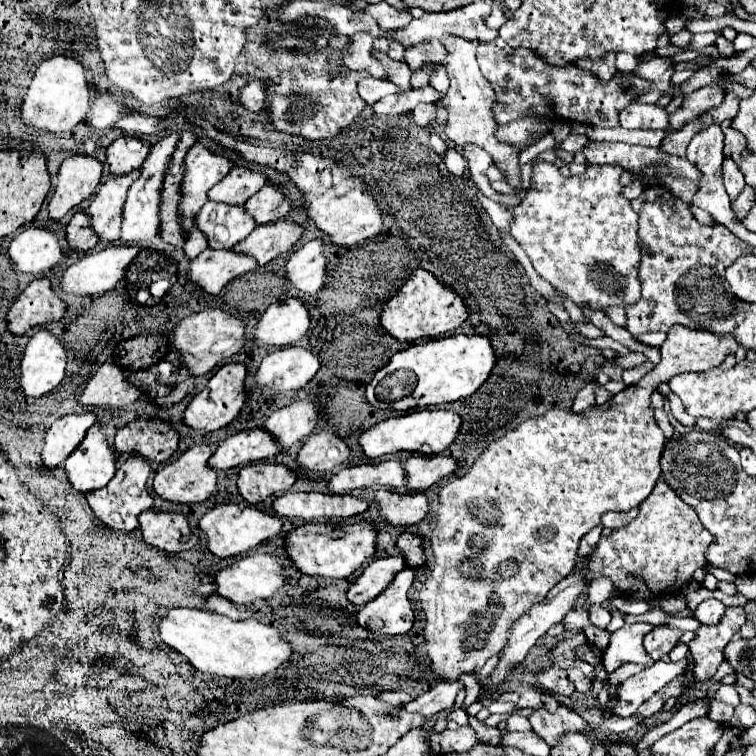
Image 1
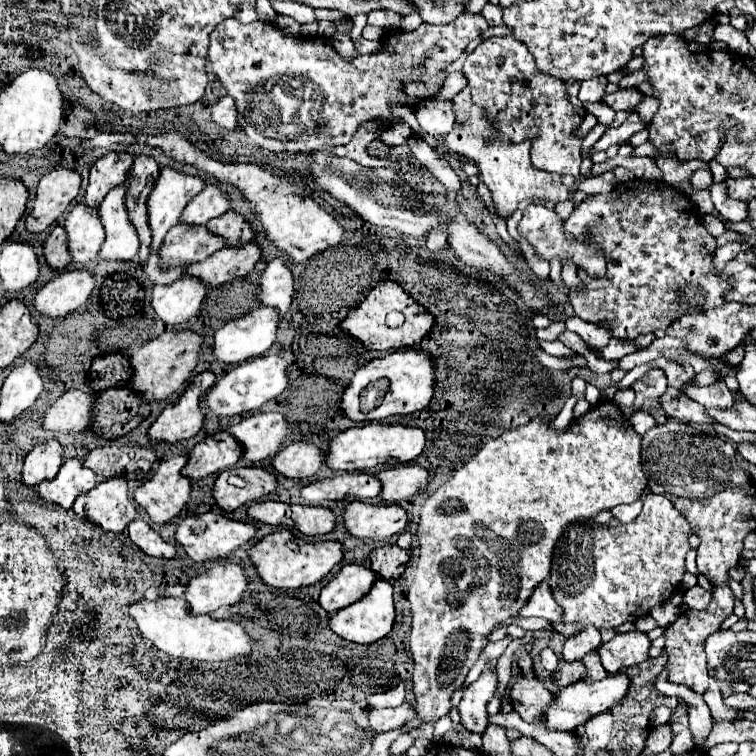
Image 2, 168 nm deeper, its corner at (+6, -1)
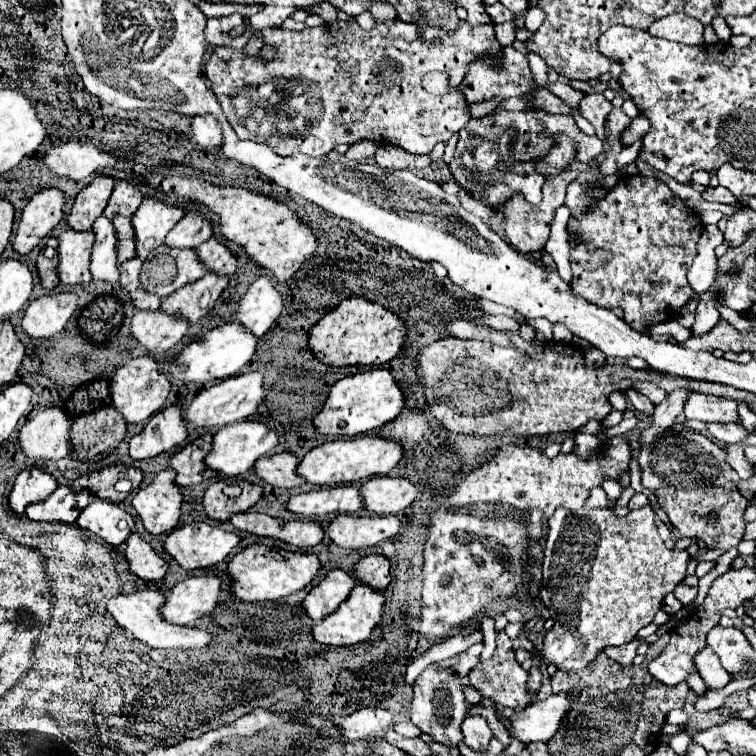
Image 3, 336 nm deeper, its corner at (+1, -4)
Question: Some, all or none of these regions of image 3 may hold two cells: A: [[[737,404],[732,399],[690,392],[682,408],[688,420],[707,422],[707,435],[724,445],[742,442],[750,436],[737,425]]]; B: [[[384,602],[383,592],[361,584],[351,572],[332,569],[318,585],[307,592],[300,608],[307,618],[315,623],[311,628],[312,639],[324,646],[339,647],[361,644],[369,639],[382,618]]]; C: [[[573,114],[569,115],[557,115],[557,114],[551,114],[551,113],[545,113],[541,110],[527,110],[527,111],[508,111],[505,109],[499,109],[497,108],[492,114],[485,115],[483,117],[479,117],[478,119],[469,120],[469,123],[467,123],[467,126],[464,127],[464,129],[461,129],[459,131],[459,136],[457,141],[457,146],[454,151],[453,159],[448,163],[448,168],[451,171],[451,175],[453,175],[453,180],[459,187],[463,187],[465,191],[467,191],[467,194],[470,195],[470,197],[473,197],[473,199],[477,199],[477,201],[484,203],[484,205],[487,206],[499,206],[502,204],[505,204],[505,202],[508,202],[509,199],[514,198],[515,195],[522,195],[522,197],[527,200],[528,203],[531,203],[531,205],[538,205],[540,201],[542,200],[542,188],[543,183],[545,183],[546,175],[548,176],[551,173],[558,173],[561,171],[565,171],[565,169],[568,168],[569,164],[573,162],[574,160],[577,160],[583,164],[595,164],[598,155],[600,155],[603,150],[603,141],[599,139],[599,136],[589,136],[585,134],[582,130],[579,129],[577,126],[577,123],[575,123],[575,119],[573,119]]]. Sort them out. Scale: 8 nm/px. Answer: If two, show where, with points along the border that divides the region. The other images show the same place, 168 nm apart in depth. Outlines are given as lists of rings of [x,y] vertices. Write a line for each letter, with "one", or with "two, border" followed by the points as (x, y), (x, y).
A: two, border (707, 422), (722, 422), (736, 422)
B: two, border (358, 583), (350, 589), (346, 597), (334, 610), (315, 623)
C: two, border (574, 159), (572, 143), (569, 140), (561, 139), (536, 165), (546, 174)

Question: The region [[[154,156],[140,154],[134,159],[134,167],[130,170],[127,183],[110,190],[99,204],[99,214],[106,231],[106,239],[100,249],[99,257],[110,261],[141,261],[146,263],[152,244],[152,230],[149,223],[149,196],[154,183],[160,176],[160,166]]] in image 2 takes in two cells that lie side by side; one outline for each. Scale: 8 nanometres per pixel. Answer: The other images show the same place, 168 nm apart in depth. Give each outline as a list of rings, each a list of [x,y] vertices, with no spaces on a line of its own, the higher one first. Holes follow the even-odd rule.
[[[140,154],[134,159],[134,167],[128,175],[129,197],[126,198],[129,205],[129,218],[134,228],[139,233],[141,240],[137,261],[146,263],[150,255],[152,244],[152,230],[149,223],[149,196],[154,189],[154,183],[160,176],[160,166],[154,156]]]
[[[122,183],[110,190],[99,204],[99,214],[106,231],[106,239],[100,249],[99,257],[110,261],[135,261],[140,251],[141,240],[139,233],[129,218],[129,205],[126,198],[129,197],[129,183]]]

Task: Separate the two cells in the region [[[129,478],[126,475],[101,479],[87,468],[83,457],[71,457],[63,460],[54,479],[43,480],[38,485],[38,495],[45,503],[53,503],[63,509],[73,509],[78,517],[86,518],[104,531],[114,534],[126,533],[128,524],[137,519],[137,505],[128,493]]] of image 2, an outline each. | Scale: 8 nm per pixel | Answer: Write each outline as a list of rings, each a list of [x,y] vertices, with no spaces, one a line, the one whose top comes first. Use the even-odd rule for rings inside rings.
[[[71,457],[63,460],[54,479],[43,480],[38,485],[38,495],[45,503],[72,509],[77,498],[95,488],[100,479],[86,467],[83,457]]]
[[[126,475],[100,479],[95,488],[77,498],[72,506],[74,513],[104,531],[126,533],[128,524],[137,519],[138,507],[128,493],[129,482]]]

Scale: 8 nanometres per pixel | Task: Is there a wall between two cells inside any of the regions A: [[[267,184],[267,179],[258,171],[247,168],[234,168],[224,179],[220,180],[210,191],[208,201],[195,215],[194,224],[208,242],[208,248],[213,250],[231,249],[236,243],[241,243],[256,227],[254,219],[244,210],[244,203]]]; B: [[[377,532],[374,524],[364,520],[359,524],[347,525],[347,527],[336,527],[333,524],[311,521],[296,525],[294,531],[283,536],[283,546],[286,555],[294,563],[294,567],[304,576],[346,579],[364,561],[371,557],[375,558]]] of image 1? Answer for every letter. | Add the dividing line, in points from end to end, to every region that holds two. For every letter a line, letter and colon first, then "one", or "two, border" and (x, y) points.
A: two, border (208, 201), (240, 204), (242, 206)
B: one

